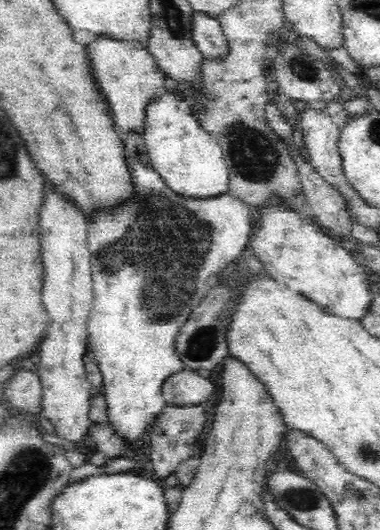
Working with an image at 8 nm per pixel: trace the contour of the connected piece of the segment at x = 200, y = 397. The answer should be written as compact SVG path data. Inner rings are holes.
M179 370L163 384L163 395L169 406L197 406L207 401L214 391L209 378L202 377L195 370Z

